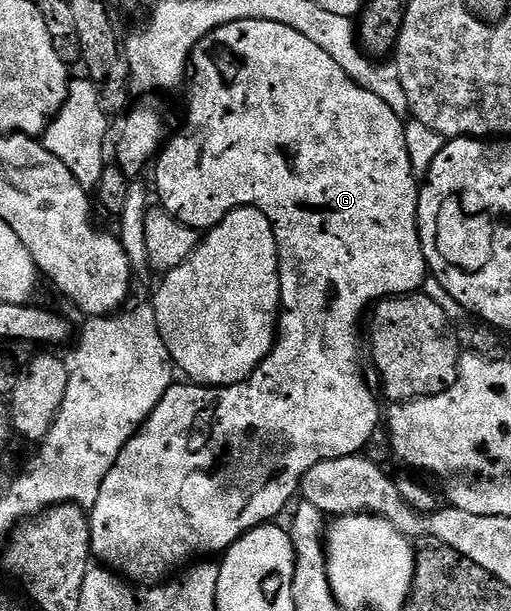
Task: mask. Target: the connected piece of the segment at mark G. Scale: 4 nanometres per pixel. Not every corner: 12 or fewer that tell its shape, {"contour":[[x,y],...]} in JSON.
{"contour":[[274,21],[192,50],[159,206],[257,207],[272,351],[177,382],[92,553],[163,584],[359,455],[430,275],[405,120]]}

